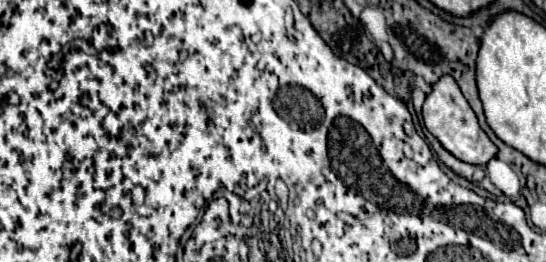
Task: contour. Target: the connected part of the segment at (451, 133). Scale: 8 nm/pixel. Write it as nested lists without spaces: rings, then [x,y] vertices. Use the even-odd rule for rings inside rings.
[[[442,76],[432,86],[432,92],[426,96],[424,106],[422,106],[422,118],[424,118],[428,132],[432,132],[450,154],[454,154],[456,158],[460,158],[464,162],[486,164],[498,152],[496,146],[492,144],[492,140],[486,136],[486,132],[478,126],[476,114],[472,112],[468,100],[460,92],[460,88],[458,88],[456,80],[452,80],[452,76]]]

